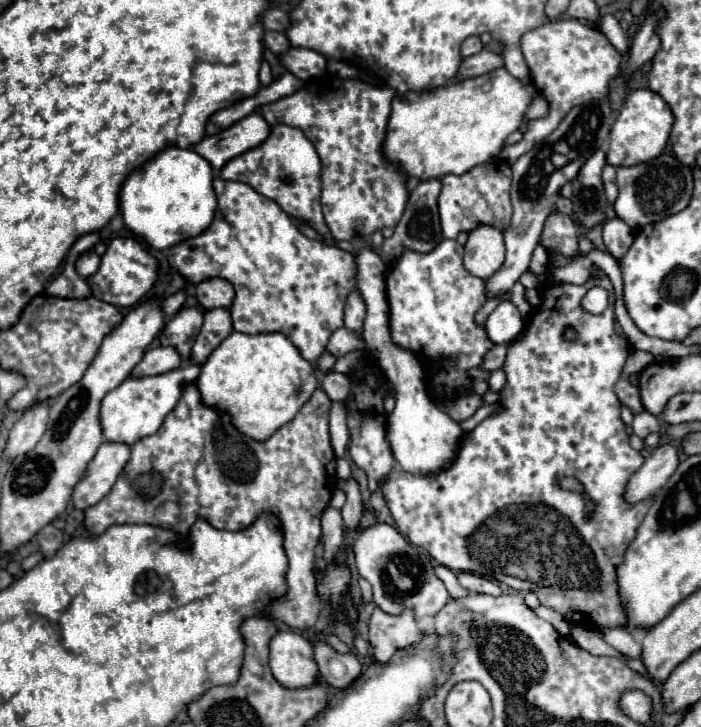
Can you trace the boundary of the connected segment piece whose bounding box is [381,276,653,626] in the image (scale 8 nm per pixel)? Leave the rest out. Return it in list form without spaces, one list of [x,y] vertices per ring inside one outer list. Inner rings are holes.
[[[591,276],[585,284],[575,286],[575,284],[567,284],[567,282],[553,282],[545,288],[543,292],[543,302],[533,308],[529,320],[527,320],[527,328],[523,330],[523,336],[517,338],[515,342],[511,342],[507,346],[507,358],[503,364],[503,372],[507,376],[507,384],[501,390],[499,396],[499,404],[503,406],[499,412],[491,414],[489,418],[485,418],[479,426],[475,426],[469,434],[465,434],[462,439],[460,450],[457,452],[457,458],[453,460],[455,464],[441,470],[439,474],[431,474],[431,476],[415,476],[415,474],[397,474],[397,476],[389,476],[381,490],[383,490],[383,498],[387,502],[387,508],[391,510],[391,516],[397,524],[397,530],[415,546],[425,548],[433,560],[437,560],[439,564],[451,568],[451,570],[463,570],[463,572],[473,572],[479,574],[483,578],[495,578],[497,582],[503,582],[507,586],[511,586],[513,590],[523,590],[523,592],[535,592],[535,596],[539,598],[539,602],[547,608],[557,610],[559,614],[563,614],[567,620],[573,620],[575,624],[581,626],[597,626],[597,624],[605,624],[605,626],[625,626],[625,610],[623,604],[617,596],[617,582],[615,582],[615,566],[623,562],[623,552],[629,546],[629,542],[635,538],[635,530],[641,524],[641,518],[647,514],[649,510],[649,502],[653,500],[645,500],[639,502],[635,506],[627,504],[623,500],[623,490],[627,480],[631,478],[631,474],[643,464],[643,456],[633,450],[629,446],[629,438],[625,432],[625,424],[619,416],[619,398],[613,392],[615,382],[621,378],[625,360],[629,356],[629,344],[627,340],[623,340],[621,336],[615,334],[615,314],[613,314],[613,284],[607,276],[603,278],[595,278]],[[591,286],[603,286],[609,292],[609,308],[603,314],[587,314],[581,308],[581,298],[585,296],[585,292]],[[565,326],[575,328],[577,332],[577,340],[575,342],[567,342],[563,340],[563,330]],[[563,476],[573,476],[583,484],[583,492],[571,492],[571,490],[563,490],[559,480]],[[585,498],[591,500],[595,504],[595,510],[591,514],[585,512]]]

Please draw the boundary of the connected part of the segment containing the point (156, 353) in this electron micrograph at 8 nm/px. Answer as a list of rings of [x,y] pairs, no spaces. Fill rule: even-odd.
[[[157,346],[157,348],[149,348],[145,352],[141,362],[131,370],[131,378],[155,376],[155,374],[175,370],[179,366],[181,366],[181,358],[179,358],[177,350],[173,350],[171,346]]]

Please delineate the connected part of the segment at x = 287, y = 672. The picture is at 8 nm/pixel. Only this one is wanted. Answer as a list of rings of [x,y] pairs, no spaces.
[[[281,630],[271,638],[271,642],[269,642],[269,666],[271,666],[271,672],[277,678],[277,682],[281,682],[283,686],[289,686],[289,688],[305,688],[305,686],[315,684],[321,678],[317,664],[313,660],[311,642],[307,638],[303,638],[301,634],[291,632],[291,630],[285,630],[285,632]]]

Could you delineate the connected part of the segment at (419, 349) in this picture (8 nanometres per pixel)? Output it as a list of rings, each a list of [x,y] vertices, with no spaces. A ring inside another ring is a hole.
[[[443,240],[433,252],[429,254],[413,254],[411,250],[405,250],[405,254],[389,268],[387,272],[387,302],[389,302],[389,326],[391,326],[391,338],[393,342],[401,344],[405,350],[417,354],[419,358],[429,360],[445,360],[447,364],[427,364],[427,386],[433,396],[461,396],[467,394],[471,378],[467,376],[467,370],[481,364],[481,358],[485,350],[493,348],[493,342],[489,342],[485,328],[475,326],[473,316],[475,312],[485,304],[485,282],[473,274],[469,274],[461,264],[461,244],[457,240]],[[461,358],[465,358],[465,364],[457,364]]]

